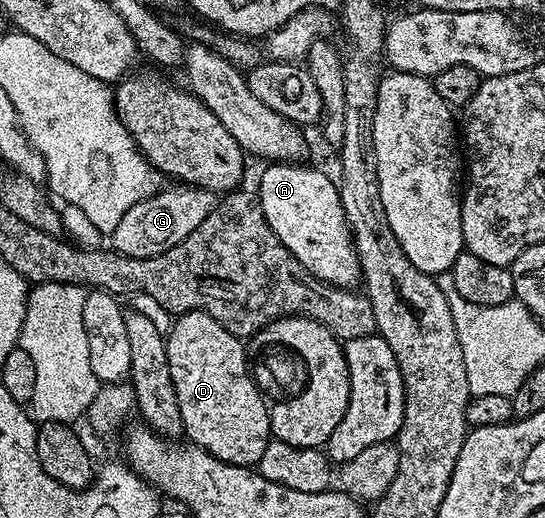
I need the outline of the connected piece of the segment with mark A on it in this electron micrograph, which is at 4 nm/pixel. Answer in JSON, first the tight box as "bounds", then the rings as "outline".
{"bounds":[258,162,361,288],"outline":[[[278,162],[268,164],[260,174],[260,190],[258,197],[260,207],[266,216],[266,224],[274,228],[278,240],[286,244],[286,248],[300,261],[315,278],[328,282],[332,286],[352,288],[361,281],[360,257],[356,255],[356,244],[352,240],[352,232],[342,208],[340,192],[335,181],[332,182],[320,170],[305,164]]]}

